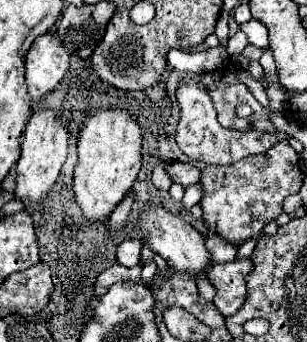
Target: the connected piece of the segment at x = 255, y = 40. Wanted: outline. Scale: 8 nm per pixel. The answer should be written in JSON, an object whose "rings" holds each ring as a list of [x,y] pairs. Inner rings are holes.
{"rings":[[[249,20],[245,24],[239,26],[247,36],[249,36],[249,42],[257,48],[267,48],[269,46],[269,34],[267,34],[267,28],[265,24],[259,24],[257,20]]]}

